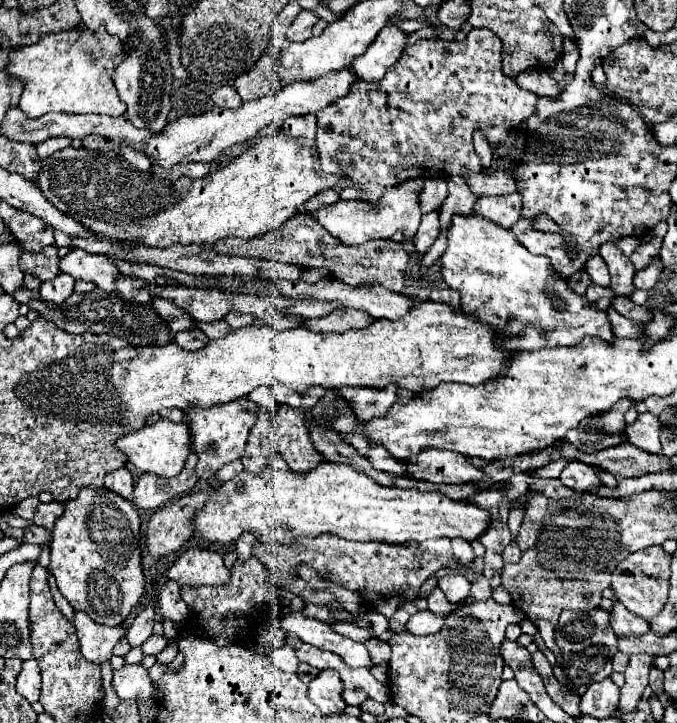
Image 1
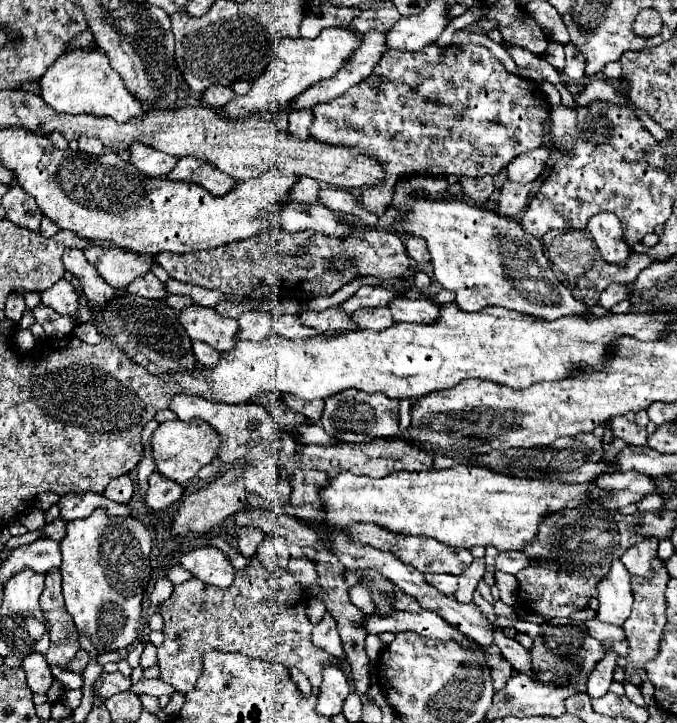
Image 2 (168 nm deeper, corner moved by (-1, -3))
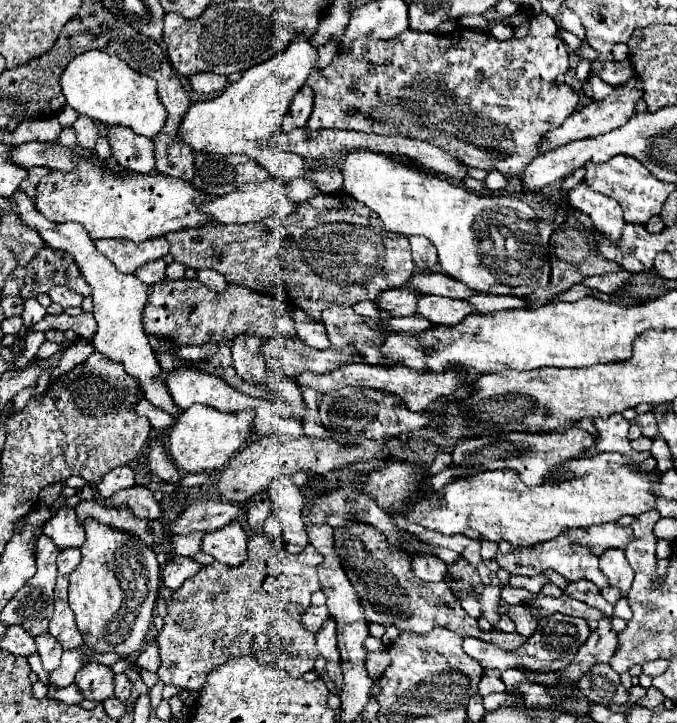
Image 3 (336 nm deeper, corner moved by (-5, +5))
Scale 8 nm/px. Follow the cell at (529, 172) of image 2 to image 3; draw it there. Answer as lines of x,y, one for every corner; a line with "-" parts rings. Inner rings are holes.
632,76
626,84
618,86
614,90
614,94
606,96
602,102
590,102
588,106
576,110
572,116
566,118
566,122
560,128
548,132
546,140
542,140
542,144
538,144
538,152
546,154
554,148
560,148
562,144
570,144
574,140
582,140
582,138
590,138
590,136
600,136
600,134
606,134
610,130
616,130
616,128
624,126
626,120
630,120
630,116
636,112
636,102
642,94
644,94
642,80
638,80
638,76

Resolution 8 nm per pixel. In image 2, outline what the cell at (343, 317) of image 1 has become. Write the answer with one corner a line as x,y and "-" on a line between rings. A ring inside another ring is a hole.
360,308
350,318
358,324
360,330
364,330
364,328
384,330
394,324
394,318
392,318
390,310
386,310
386,308

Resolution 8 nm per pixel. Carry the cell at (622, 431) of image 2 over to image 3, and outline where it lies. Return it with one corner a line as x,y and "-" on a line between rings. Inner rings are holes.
614,413
607,419
595,418
594,424
598,428
598,444
592,450
618,452
618,454
630,457
636,463
643,461
647,454
650,455
649,452
632,452
630,440
628,440
630,422
624,420
622,413

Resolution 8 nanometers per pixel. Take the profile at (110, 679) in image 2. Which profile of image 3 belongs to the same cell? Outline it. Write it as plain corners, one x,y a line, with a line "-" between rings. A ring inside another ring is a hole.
88,662
76,676
74,684
86,700
104,702
114,694
114,672
98,662

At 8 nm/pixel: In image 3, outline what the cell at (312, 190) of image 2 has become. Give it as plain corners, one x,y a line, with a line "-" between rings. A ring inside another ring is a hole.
296,34
290,46
278,56
248,68
242,72
242,78
230,84
222,96
206,102
194,102
186,112
180,138
192,146
194,152
212,152
212,154
246,154
256,160
272,178
294,180
306,174
306,164
300,156
280,152
272,148
268,138
280,130
284,114
288,114
290,102
296,92
304,86
306,78
318,68
318,48
310,42
308,36

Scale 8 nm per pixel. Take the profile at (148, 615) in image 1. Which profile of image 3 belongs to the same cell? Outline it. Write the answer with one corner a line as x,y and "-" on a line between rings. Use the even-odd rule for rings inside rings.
172,556
164,568
164,586
170,590
178,590
182,586
182,582
190,576
194,576
200,570
200,564
196,564
192,558
186,556

